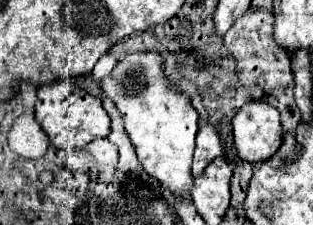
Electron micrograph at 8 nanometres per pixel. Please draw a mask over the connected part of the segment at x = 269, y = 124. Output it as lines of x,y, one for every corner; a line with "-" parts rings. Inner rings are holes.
263,101
245,103
233,117
237,155
247,163
271,159
283,143
279,111

